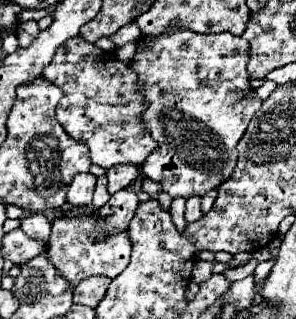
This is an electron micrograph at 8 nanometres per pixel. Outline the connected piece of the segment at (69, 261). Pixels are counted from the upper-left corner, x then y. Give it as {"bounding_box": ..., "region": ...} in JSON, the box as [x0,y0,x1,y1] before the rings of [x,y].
{"bounding_box":[49,212,131,286],"region":[[[99,212],[95,214],[81,214],[81,216],[63,216],[57,218],[53,222],[53,232],[51,232],[51,252],[49,258],[51,262],[57,266],[57,270],[61,272],[61,276],[65,276],[73,286],[77,282],[81,282],[83,278],[89,276],[109,276],[115,278],[117,274],[121,274],[127,264],[129,264],[129,256],[131,256],[131,240],[127,236],[127,230],[119,232],[119,234],[111,234],[103,240],[93,238],[95,232],[99,232]]]}

